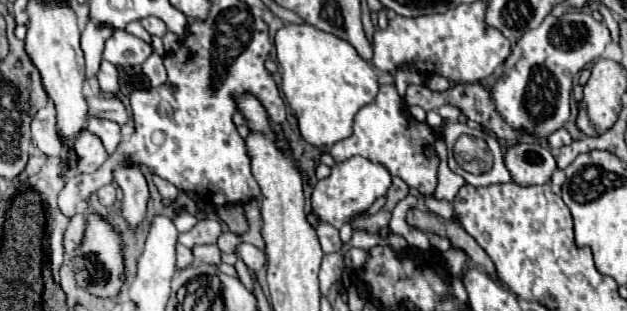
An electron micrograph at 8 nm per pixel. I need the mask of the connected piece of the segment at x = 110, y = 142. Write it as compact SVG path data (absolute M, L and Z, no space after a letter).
M91 118L91 120L87 122L87 130L93 132L95 136L99 136L99 140L105 144L107 154L113 154L115 148L119 146L119 142L121 142L121 134L119 134L119 124L117 124L117 122Z

